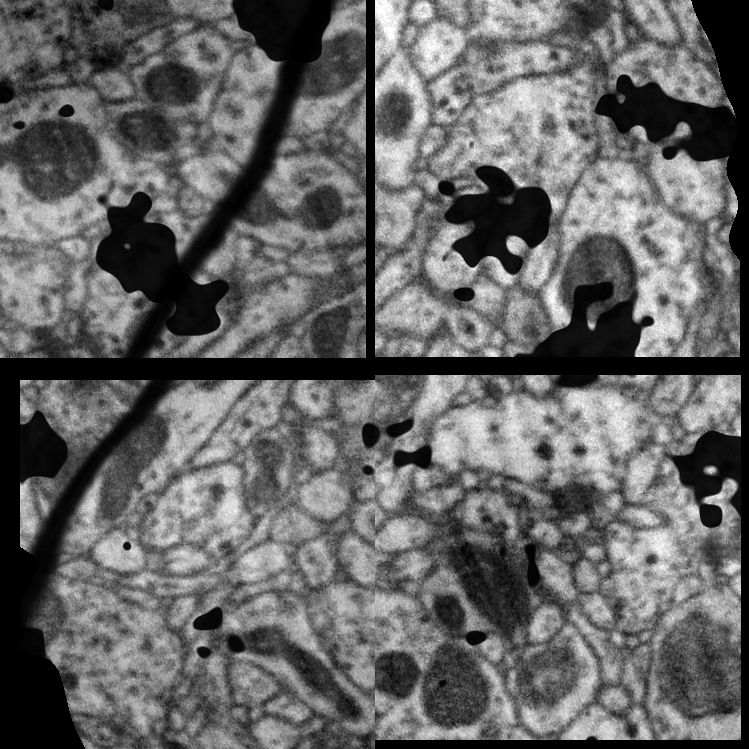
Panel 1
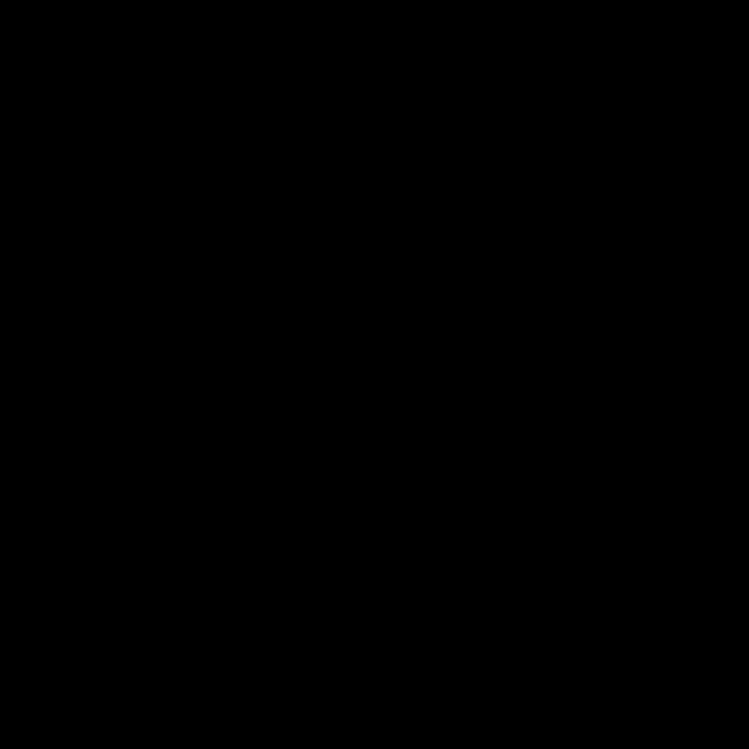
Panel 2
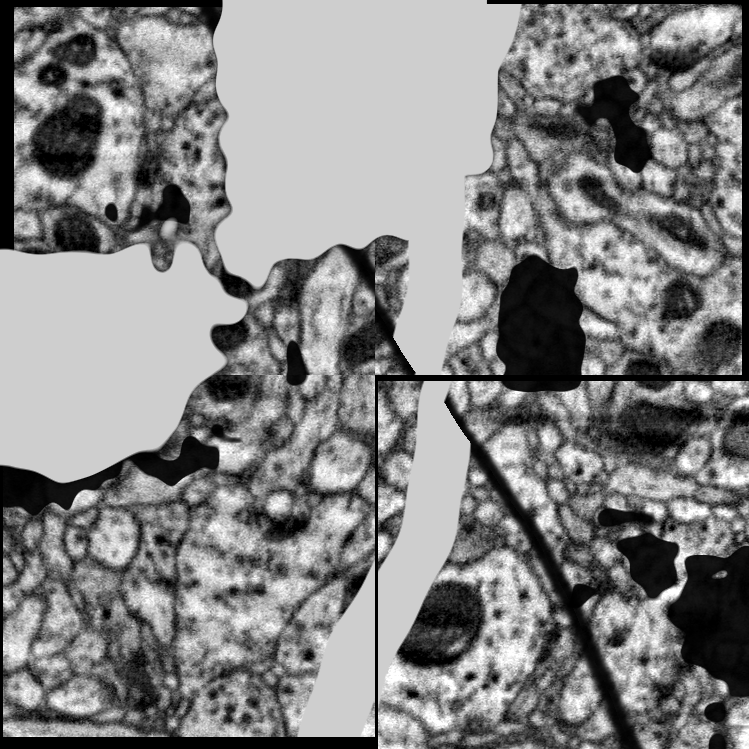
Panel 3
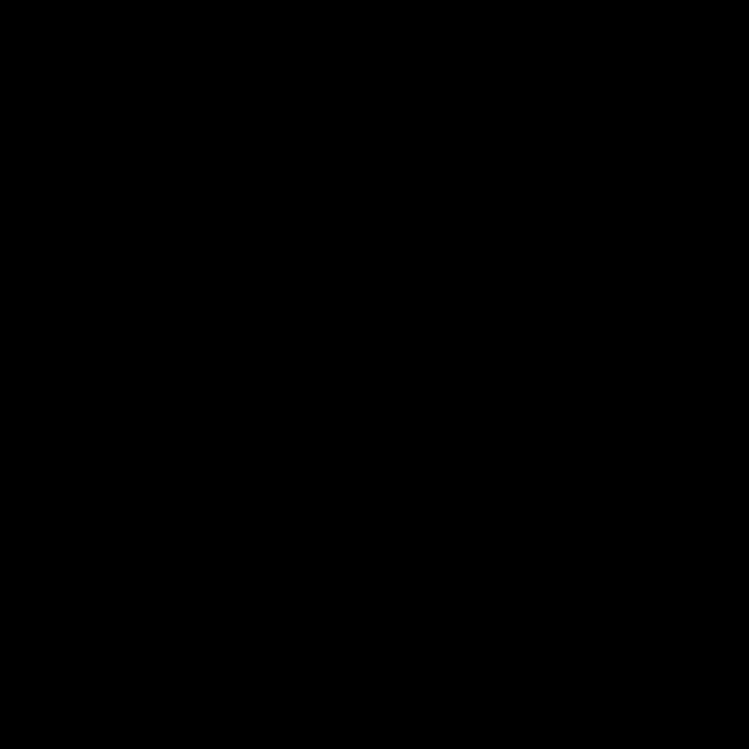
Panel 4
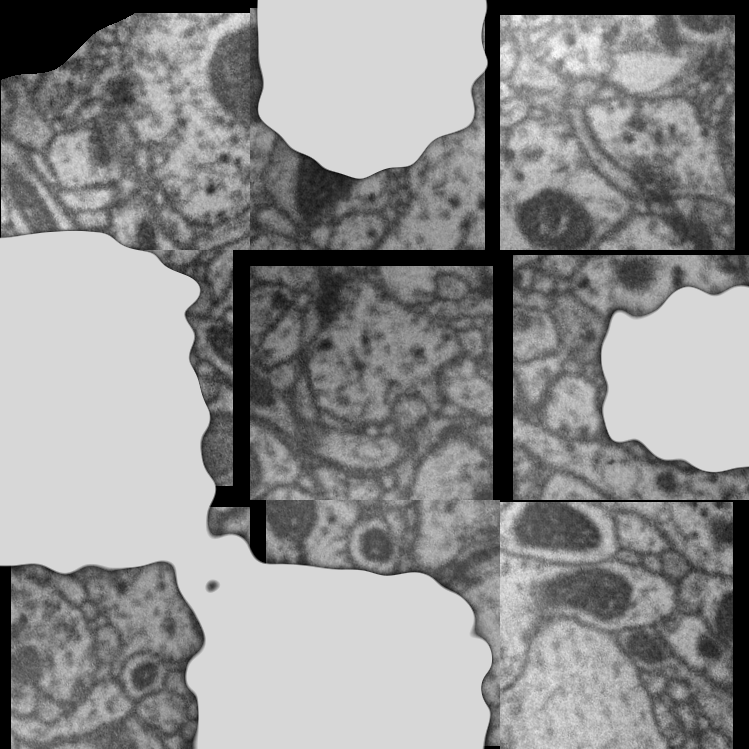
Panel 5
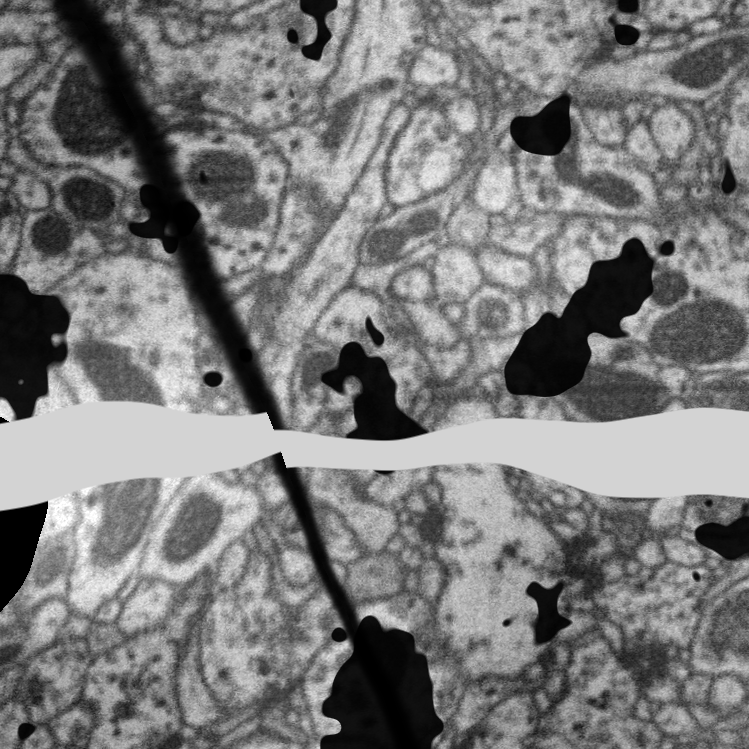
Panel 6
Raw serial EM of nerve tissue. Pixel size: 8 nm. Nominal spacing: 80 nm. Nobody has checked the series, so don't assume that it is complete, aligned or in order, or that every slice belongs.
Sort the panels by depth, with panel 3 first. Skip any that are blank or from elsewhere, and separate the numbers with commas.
3, 1, 6, 5

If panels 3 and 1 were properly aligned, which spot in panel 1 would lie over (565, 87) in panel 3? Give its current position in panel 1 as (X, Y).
(153, 654)

